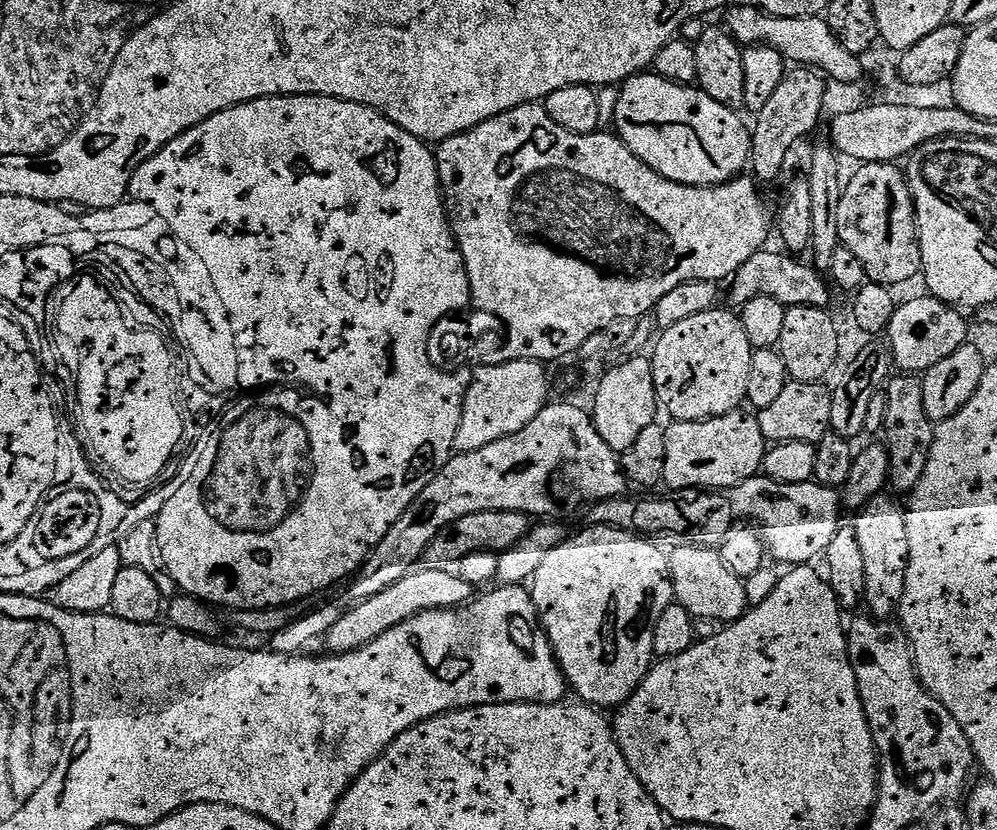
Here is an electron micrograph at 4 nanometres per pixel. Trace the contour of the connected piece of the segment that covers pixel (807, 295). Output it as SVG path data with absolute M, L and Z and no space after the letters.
M761 250L758 254L754 254L754 258L750 258L750 262L746 262L736 271L736 275L731 277L732 300L736 306L742 306L754 298L774 298L775 301L782 302L787 308L827 309L830 306L828 304L831 287L821 273L817 272L809 263L805 261L802 263L798 261L800 259L787 253L768 251Z

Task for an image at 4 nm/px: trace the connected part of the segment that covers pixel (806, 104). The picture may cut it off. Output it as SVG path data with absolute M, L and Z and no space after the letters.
M796 66L785 75L778 90L774 90L770 102L766 102L766 106L762 106L762 110L754 116L756 128L754 124L750 132L752 138L750 172L757 181L765 182L764 180L779 178L780 171L788 160L788 151L807 132L815 130L824 102L826 106L826 80L819 71L808 66Z

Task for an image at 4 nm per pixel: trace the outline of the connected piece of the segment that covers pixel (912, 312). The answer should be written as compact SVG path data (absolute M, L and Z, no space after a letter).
M931 294L916 296L897 307L890 318L886 333L887 347L892 353L895 367L904 374L923 374L930 371L942 358L950 358L954 350L969 343L965 313L953 305L944 304Z

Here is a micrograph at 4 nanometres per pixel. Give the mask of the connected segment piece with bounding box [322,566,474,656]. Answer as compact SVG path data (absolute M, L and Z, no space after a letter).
M420 566L407 572L394 586L386 586L382 594L374 594L374 598L366 598L351 605L338 618L338 623L330 626L324 637L323 647L329 653L341 656L347 652L358 650L386 634L386 630L394 630L402 622L414 618L423 612L443 612L445 608L459 608L467 605L474 596L474 585L466 582L455 571L444 566Z

